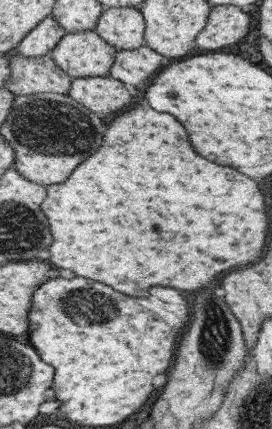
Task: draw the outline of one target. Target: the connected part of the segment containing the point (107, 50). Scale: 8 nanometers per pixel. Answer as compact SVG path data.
M95 30L65 33L51 50L51 59L71 78L110 75L117 48L107 43Z

